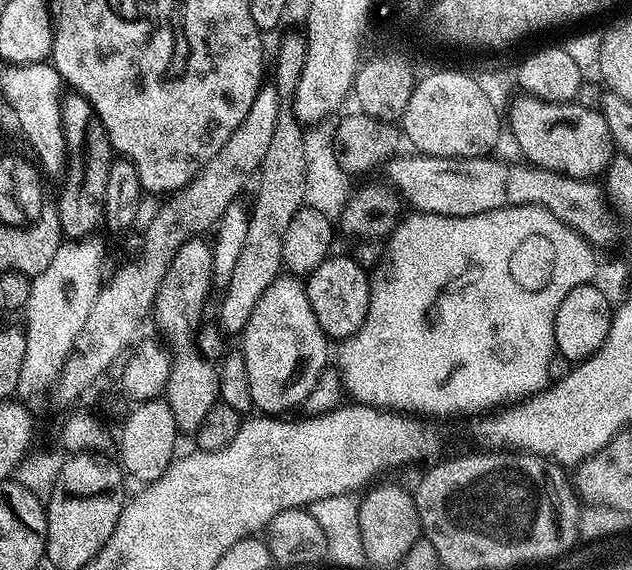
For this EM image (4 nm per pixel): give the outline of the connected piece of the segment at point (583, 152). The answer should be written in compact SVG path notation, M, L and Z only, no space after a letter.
M517 95L507 105L506 128L512 131L513 142L524 155L521 157L533 168L545 168L570 178L590 180L599 177L614 154L606 118L599 110L570 100L546 102L537 96Z

